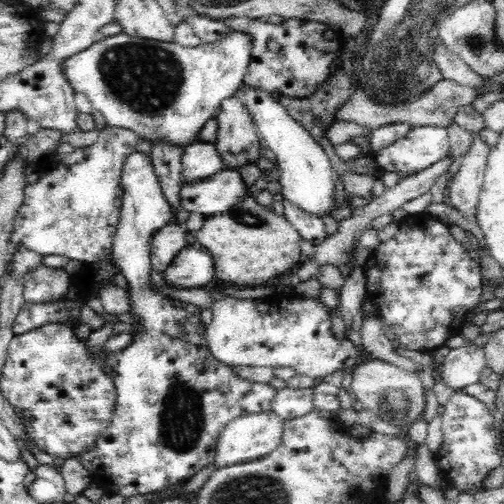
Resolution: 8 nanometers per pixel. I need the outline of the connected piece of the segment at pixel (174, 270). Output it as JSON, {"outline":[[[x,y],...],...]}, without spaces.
{"outline":[[[187,245],[174,258],[173,264],[162,272],[171,287],[203,288],[215,277],[213,257],[202,246]]]}

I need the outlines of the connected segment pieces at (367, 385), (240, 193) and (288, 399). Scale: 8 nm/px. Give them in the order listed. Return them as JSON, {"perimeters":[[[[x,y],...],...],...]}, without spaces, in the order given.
{"perimeters":[[[[372,358],[363,359],[350,371],[350,390],[356,394],[357,400],[362,402],[364,409],[381,417],[386,424],[397,429],[406,429],[408,424],[423,418],[426,387],[414,373],[392,363]]],[[[224,169],[210,179],[196,183],[185,180],[181,191],[181,209],[206,217],[220,215],[246,199],[250,191],[241,171]]],[[[314,387],[280,389],[272,398],[270,410],[285,421],[314,411]]]]}

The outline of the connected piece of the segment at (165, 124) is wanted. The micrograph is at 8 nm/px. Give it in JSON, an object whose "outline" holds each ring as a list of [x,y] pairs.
{"outline":[[[230,30],[216,42],[185,47],[176,42],[160,42],[150,38],[130,36],[124,32],[99,37],[90,48],[64,60],[64,75],[77,93],[84,93],[93,108],[101,112],[108,126],[133,130],[138,138],[167,142],[185,148],[196,138],[207,120],[221,108],[221,102],[234,95],[243,84],[251,58],[251,38],[245,32]]]}

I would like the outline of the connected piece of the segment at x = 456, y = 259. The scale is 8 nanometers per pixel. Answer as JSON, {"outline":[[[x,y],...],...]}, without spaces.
{"outline":[[[420,212],[420,214],[408,215],[398,224],[400,226],[398,233],[387,242],[381,242],[378,250],[374,250],[371,253],[370,258],[364,266],[368,296],[372,303],[376,306],[378,316],[384,319],[382,324],[386,327],[386,330],[392,338],[397,339],[397,342],[401,346],[409,348],[410,350],[417,350],[422,353],[432,354],[436,348],[444,346],[444,342],[446,342],[447,339],[456,335],[461,335],[461,331],[467,322],[468,312],[480,302],[480,294],[482,294],[482,286],[484,284],[484,280],[482,280],[481,264],[478,264],[476,260],[472,260],[472,258],[470,258],[470,255],[464,249],[464,246],[462,246],[460,242],[457,242],[457,240],[453,238],[452,234],[450,234],[449,227],[446,226],[446,224],[443,224],[443,222],[440,222],[437,217],[432,217],[426,212]]]}

